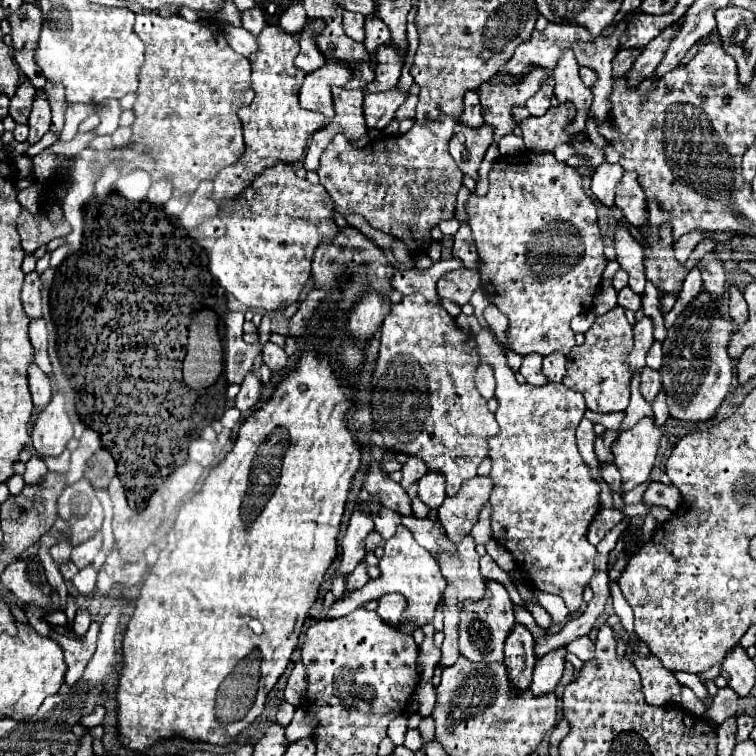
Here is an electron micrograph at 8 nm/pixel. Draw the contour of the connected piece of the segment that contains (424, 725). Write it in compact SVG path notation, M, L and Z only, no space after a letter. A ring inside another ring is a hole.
M431 716L423 718L423 720L421 720L421 724L419 724L419 732L421 732L423 740L425 740L425 742L429 742L429 740L435 736L435 720L431 720Z

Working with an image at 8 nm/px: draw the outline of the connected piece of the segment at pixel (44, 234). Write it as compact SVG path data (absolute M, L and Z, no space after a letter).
M23 210L19 216L19 234L21 234L21 246L25 252L35 252L39 246L49 244L57 236L67 236L71 232L71 226L67 222L53 224L45 218L43 212L39 212L35 218Z

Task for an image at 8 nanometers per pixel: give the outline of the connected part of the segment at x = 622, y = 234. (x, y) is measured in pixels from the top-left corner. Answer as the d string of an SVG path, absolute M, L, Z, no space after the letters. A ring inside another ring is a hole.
M613 206L613 218L619 224L619 230L615 232L615 252L617 252L617 262L621 264L623 270L629 274L629 286L633 292L643 294L645 288L645 276L643 276L643 248L641 244L629 234L629 230L623 226L623 212Z

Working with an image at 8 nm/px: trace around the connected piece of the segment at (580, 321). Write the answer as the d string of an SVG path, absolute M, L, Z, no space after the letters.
M587 312L587 318L585 318L585 316L573 318L573 320L571 320L571 328L573 328L575 332L587 332L593 322L595 322L595 316L593 316L591 312Z

